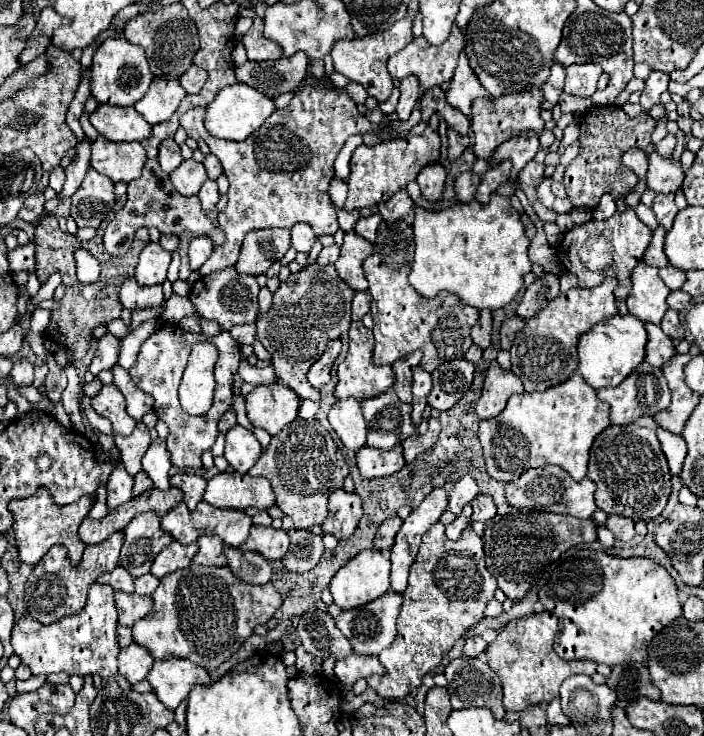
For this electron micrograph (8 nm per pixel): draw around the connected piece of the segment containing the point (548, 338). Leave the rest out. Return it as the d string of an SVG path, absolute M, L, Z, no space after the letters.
M606 278L596 288L574 288L558 298L554 298L538 318L530 318L516 334L510 356L512 356L512 372L522 380L526 392L544 392L556 384L566 382L578 368L578 340L584 332L588 332L594 324L608 316L616 316L616 300L614 288L616 278Z

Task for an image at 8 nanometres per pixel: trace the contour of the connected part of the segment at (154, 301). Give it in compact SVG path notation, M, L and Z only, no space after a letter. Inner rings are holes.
M134 278L124 280L120 286L120 302L128 310L140 310L140 308L158 308L164 302L162 286L148 286L142 288L136 284Z

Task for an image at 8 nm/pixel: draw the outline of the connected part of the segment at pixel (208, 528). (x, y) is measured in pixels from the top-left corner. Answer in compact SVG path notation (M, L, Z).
M183 501L176 506L176 510L170 510L170 514L166 514L160 522L162 530L172 534L174 540L178 540L180 544L192 544L198 540L198 536L202 534L216 534L222 538L222 542L226 546L232 546L232 548L240 548L246 538L248 538L248 530L252 526L250 518L246 516L244 510L220 510L216 506L210 506L208 502L200 502L198 508L194 512L190 512Z

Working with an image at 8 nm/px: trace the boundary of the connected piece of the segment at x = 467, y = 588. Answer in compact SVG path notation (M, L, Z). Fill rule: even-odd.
M436 522L424 534L416 562L410 568L408 588L404 590L398 636L392 646L378 656L386 674L366 678L368 686L374 688L380 698L396 700L412 694L422 684L422 678L440 664L442 656L456 640L484 618L484 608L494 598L498 584L482 558L484 542L470 526L456 542L446 538L442 522Z

